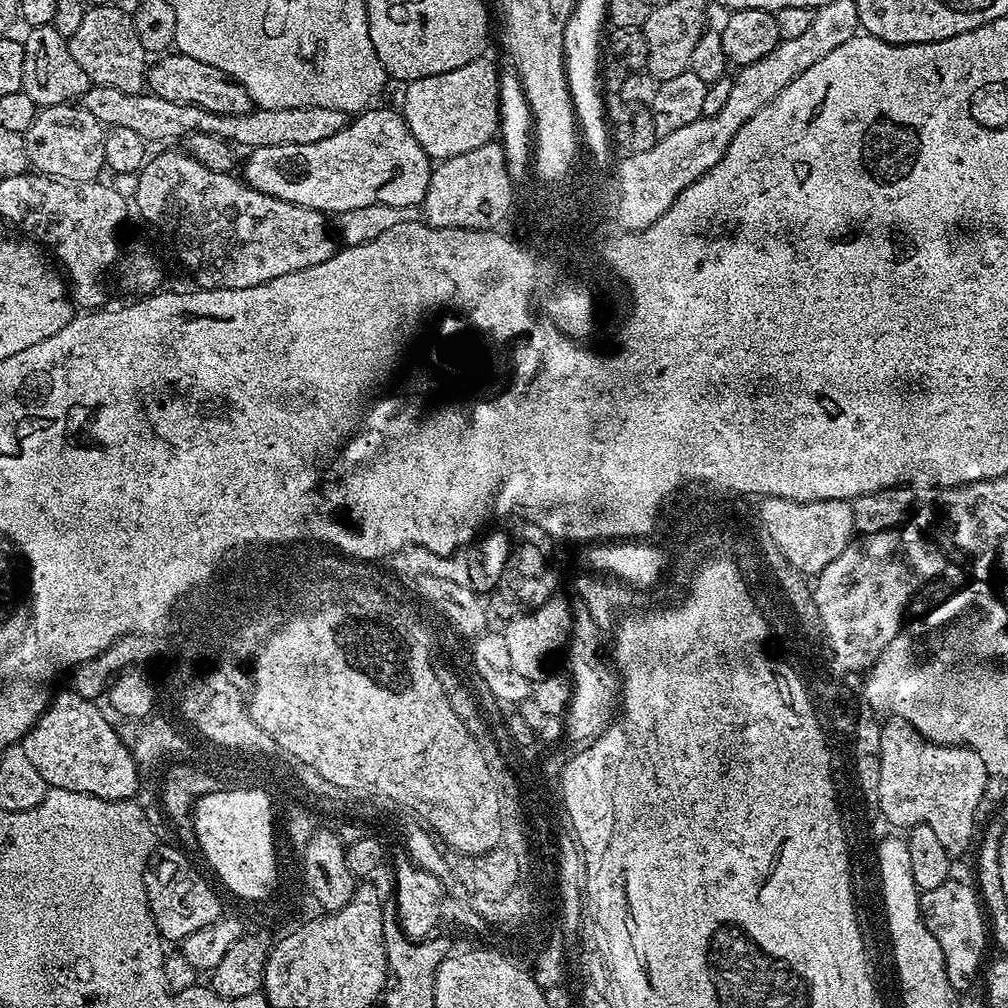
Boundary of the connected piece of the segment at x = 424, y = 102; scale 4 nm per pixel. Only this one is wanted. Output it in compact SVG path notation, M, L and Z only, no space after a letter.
M481 58L466 62L466 66L446 74L411 81L405 87L408 89L404 92L402 107L404 121L429 158L436 162L454 158L497 139L500 131L499 74L496 64L492 65L488 58Z

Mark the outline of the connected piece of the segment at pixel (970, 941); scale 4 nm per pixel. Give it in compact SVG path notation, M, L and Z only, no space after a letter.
M949 878L940 886L920 892L920 916L926 922L930 934L938 938L938 946L942 946L946 962L946 978L960 994L967 993L976 975L981 975L984 947L987 949L990 944L990 936L986 931L986 912L977 889L971 886L956 878Z

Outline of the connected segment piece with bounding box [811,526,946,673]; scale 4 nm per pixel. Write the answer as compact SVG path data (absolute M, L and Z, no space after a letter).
M915 526L891 528L851 540L842 554L838 554L838 558L834 558L828 566L816 573L811 585L823 635L828 635L828 648L833 656L831 659L836 659L842 667L849 668L852 672L863 673L871 668L884 652L884 647L896 637L905 623L906 609L913 594L930 583L943 570L945 563L945 553Z

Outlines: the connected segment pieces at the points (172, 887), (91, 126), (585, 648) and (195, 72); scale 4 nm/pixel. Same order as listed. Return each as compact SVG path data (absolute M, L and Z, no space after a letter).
M163 844L148 853L148 861L144 867L144 885L157 933L165 941L181 942L202 926L220 918L222 910L215 890L208 888L207 882L200 877L199 870L178 849Z
M75 103L59 104L49 108L40 108L37 111L30 130L22 133L29 165L41 176L53 176L56 180L73 180L74 182L86 182L96 180L99 172L105 171L104 155L106 154L106 142L103 124L90 114L90 110L77 106Z
M573 599L572 629L568 631L566 653L568 652L567 675L572 677L572 692L568 696L568 706L562 713L563 735L572 746L584 746L596 739L614 718L614 709L618 704L618 676L613 665L604 661L604 652L600 649L600 632L586 603Z
M164 54L157 64L153 63L146 73L146 84L151 95L161 96L170 102L179 104L197 104L218 114L244 114L253 111L254 105L250 94L236 80L218 70L218 66L210 66L210 62L198 62L198 58L179 54Z

